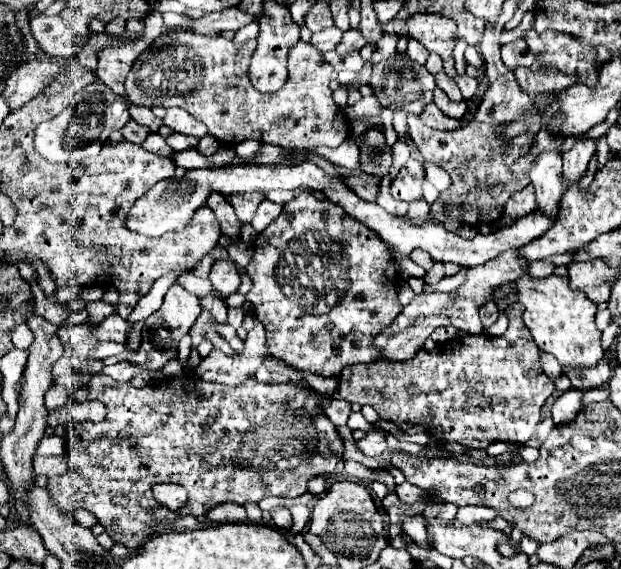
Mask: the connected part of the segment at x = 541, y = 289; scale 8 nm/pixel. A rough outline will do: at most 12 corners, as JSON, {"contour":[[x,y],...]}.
{"contour":[[566,276],[514,284],[522,320],[562,366],[602,358],[596,304]]}

